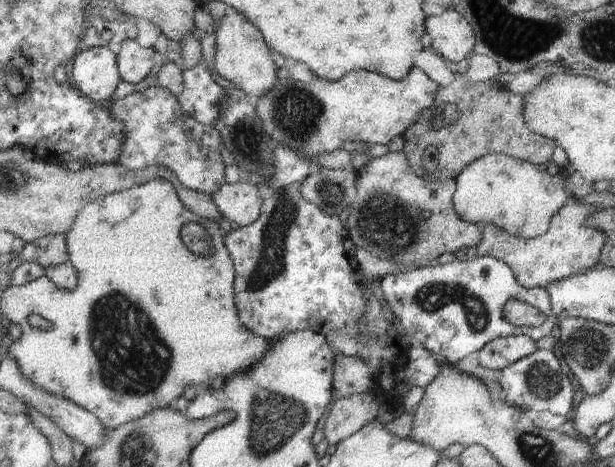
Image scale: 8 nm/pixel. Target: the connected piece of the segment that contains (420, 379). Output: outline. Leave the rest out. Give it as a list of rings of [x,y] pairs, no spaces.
[[[411,343],[407,377],[421,387],[430,386],[439,377],[439,367],[443,367],[441,359],[435,357],[422,345]]]

